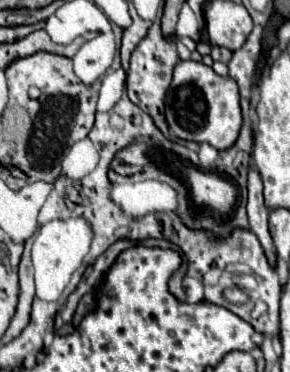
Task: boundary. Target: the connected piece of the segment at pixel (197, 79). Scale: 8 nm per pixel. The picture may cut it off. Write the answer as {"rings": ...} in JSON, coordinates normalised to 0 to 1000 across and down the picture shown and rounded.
{"rings":[[[621,161],[600,183],[600,215],[572,253],[572,328],[628,376],[717,382],[745,403],[793,398],[828,355],[828,253],[793,204],[752,204],[724,177],[669,161]]]}

